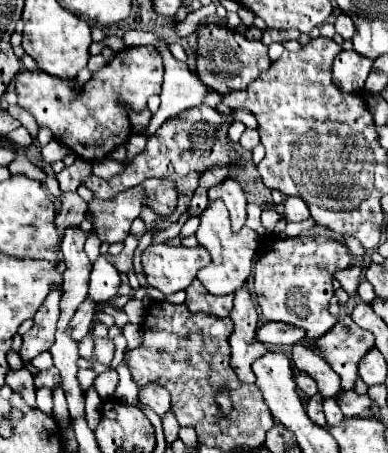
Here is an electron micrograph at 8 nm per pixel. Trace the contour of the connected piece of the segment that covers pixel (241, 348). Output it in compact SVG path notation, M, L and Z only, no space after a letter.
M247 286L235 290L235 304L231 310L231 318L235 322L235 330L229 338L233 368L241 382L253 384L251 362L257 360L257 356L263 356L267 352L267 346L255 340L259 314L257 314L257 304L251 292L247 290Z

